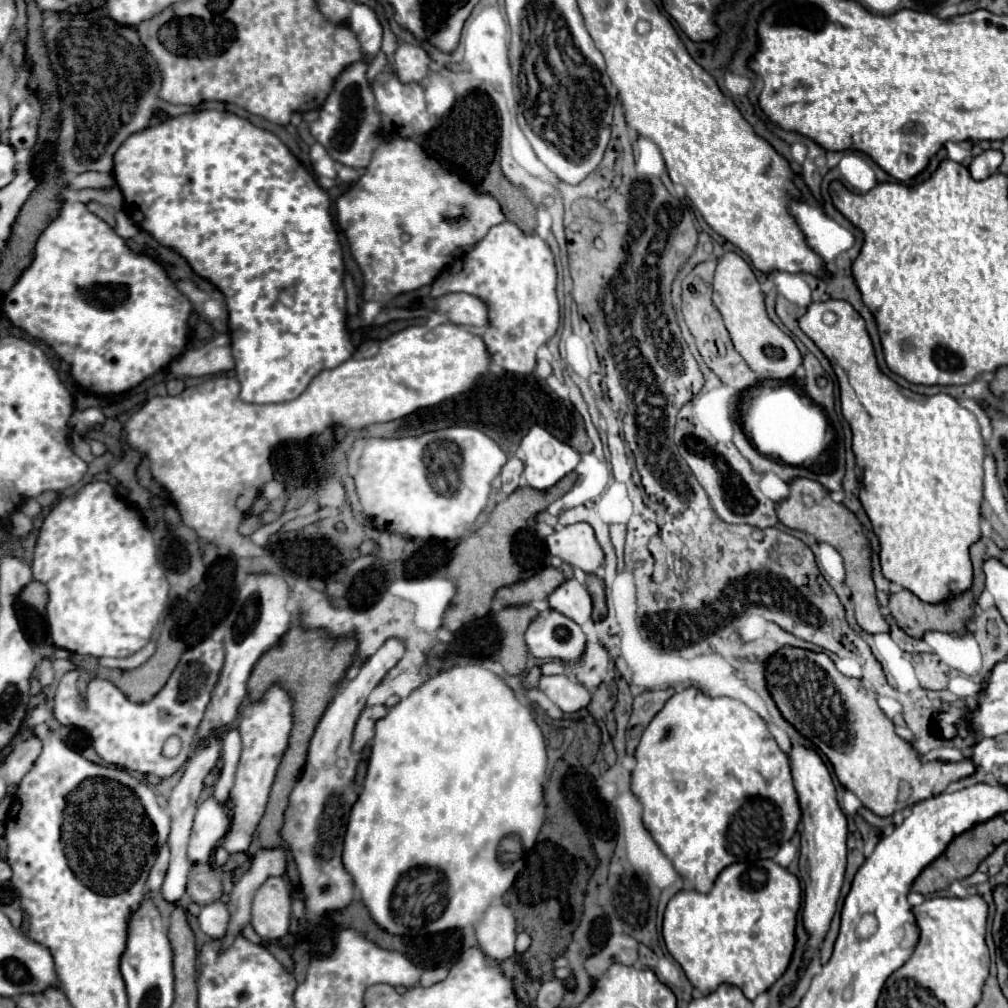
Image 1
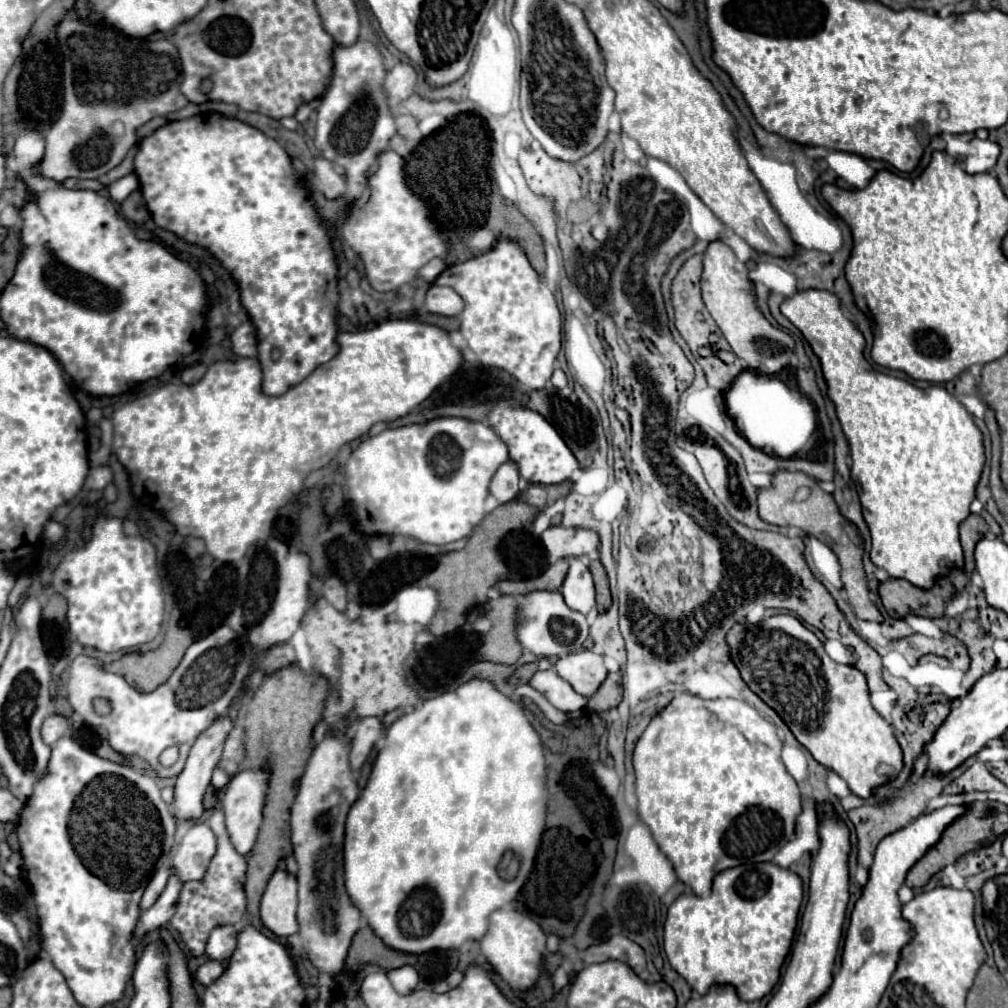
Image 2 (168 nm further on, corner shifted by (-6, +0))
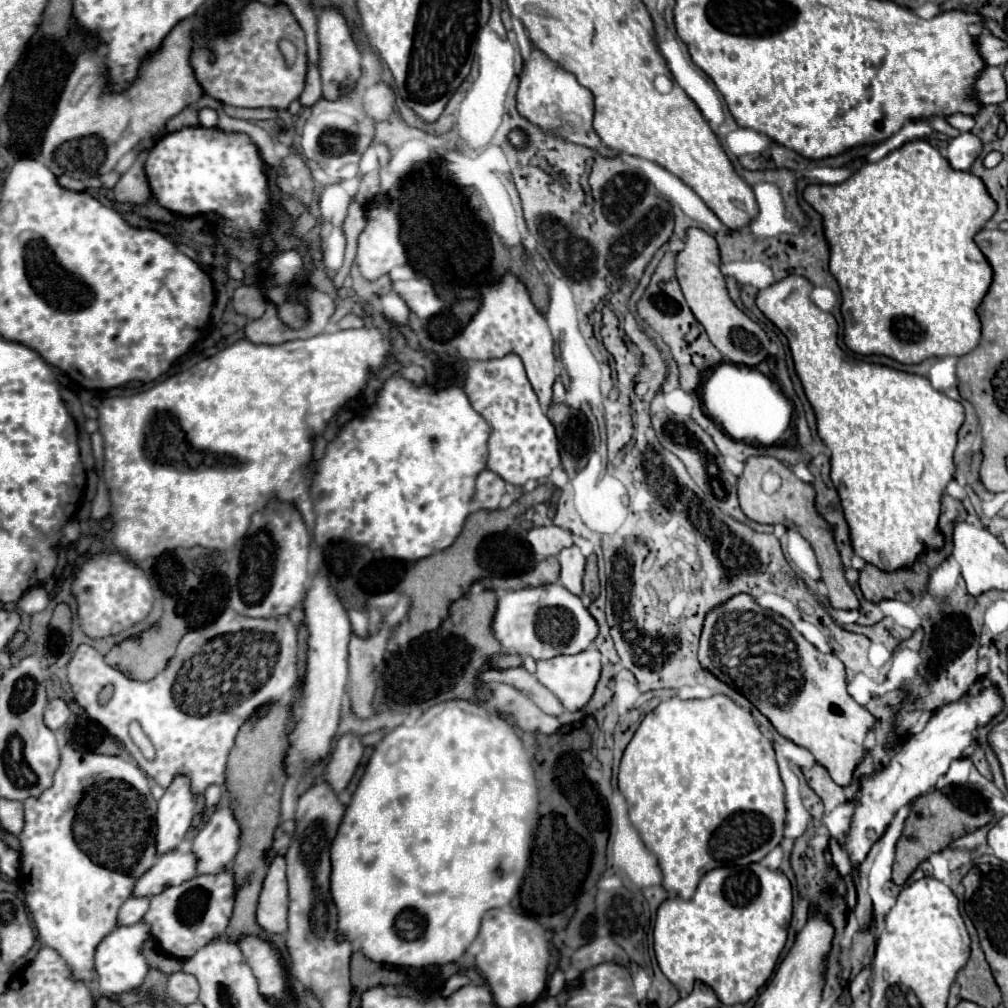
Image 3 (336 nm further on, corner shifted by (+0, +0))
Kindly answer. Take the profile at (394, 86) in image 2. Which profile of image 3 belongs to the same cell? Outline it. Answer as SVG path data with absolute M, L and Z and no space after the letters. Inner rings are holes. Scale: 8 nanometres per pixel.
M377 83L363 93L363 109L377 123L385 121L393 113L393 107L395 93L387 83Z

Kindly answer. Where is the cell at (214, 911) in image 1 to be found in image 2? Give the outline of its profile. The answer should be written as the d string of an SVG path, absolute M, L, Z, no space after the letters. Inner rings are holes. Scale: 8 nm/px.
M219 925L211 931L209 941L207 941L207 949L205 953L209 955L209 959L217 959L217 961L227 961L231 959L231 953L237 947L237 933L233 925Z

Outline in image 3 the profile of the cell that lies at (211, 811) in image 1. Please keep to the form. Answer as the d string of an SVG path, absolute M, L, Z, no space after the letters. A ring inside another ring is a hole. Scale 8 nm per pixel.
M177 849L173 853L161 855L157 863L135 881L131 897L155 897L171 885L181 885L193 879L195 863L197 859L187 849Z

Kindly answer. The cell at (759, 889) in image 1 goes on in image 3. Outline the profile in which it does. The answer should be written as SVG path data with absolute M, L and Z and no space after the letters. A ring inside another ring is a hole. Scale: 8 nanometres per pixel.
M761 863L747 867L717 867L701 879L693 899L667 899L659 905L653 929L653 949L663 975L677 987L681 998L689 995L693 981L709 985L725 1005L747 1003L769 981L787 941L793 913L793 891L781 871L771 871Z

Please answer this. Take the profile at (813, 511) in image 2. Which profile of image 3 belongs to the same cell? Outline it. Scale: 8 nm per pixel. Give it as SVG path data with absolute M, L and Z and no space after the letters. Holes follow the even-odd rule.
M749 457L745 461L743 473L737 479L737 497L739 497L743 513L749 519L753 519L757 523L773 523L773 525L781 523L785 527L799 531L809 541L809 545L813 547L813 551L817 555L817 563L821 567L821 581L829 589L831 605L835 609L859 609L859 601L857 601L853 589L849 587L849 583L845 581L841 557L839 557L839 551L835 549L835 541L833 541L833 535L829 533L829 525L825 525L825 521L821 521L821 515L813 509L813 487L809 483L797 479L787 469L787 465L783 465L775 457ZM767 471L773 471L783 479L781 487L771 495L763 493L763 489L761 489L761 479Z

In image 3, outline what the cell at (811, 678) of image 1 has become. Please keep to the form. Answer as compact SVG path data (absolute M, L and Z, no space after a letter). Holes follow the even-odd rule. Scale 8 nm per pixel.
M733 595L729 601L717 605L707 613L701 641L699 641L699 663L705 671L713 673L719 681L727 683L731 689L737 689L747 697L769 721L771 725L793 743L809 749L813 757L829 769L833 781L839 785L849 785L855 767L863 759L863 737L873 727L875 717L853 701L847 693L845 667L833 653L817 651L783 615L751 607L759 607L755 601L745 601L747 595Z

